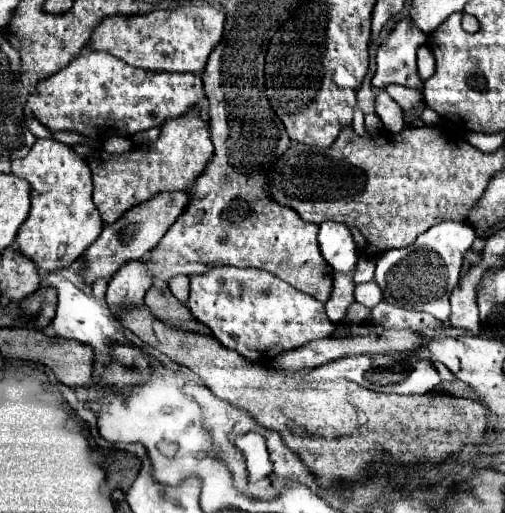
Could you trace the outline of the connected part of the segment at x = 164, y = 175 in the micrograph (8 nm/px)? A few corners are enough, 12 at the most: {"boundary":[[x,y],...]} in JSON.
{"boundary":[[199,112],[157,142],[89,160],[103,224],[189,190],[213,158]]}

